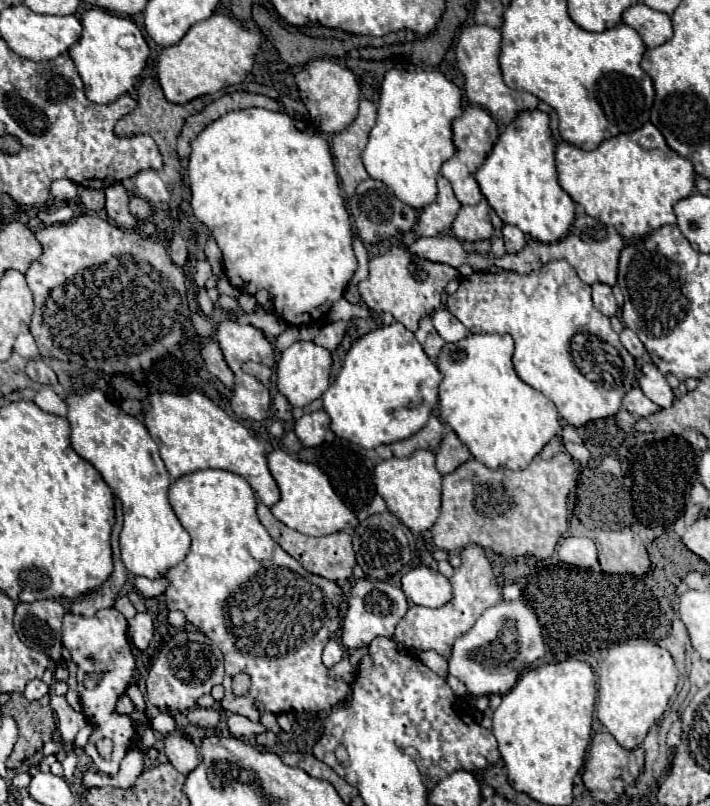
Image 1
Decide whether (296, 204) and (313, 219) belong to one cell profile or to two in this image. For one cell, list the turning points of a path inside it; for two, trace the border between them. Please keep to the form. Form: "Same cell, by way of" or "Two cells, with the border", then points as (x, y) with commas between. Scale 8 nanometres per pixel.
Same cell, by way of (303, 213)

